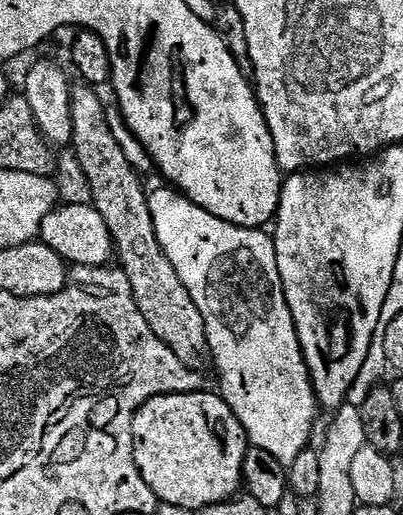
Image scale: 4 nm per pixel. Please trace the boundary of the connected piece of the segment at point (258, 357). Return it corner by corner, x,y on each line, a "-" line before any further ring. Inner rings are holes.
152,189
148,193
149,216
153,216
157,244
161,244
163,254
169,256
169,264
177,268
177,276
181,276
181,284
189,288
193,304
201,308
201,316
205,316
213,366
219,369
220,397
226,400
230,410
241,421
250,445
269,452
282,466
290,468
297,456
310,445
319,405
301,352
296,325
285,300
275,239
263,228
250,230
229,224
190,202
180,191
166,189

